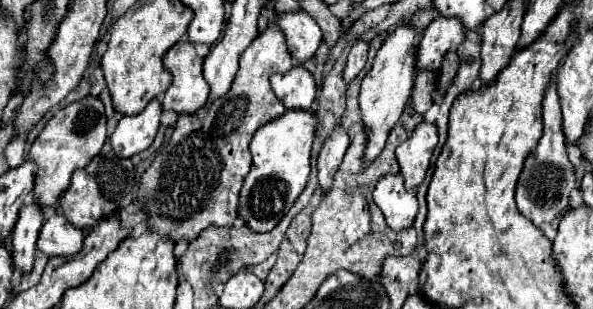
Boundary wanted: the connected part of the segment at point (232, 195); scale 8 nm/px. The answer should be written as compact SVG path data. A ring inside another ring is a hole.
M272 19L266 31L262 31L240 55L240 69L226 97L216 99L210 111L180 115L164 153L160 147L154 163L142 175L138 199L150 199L144 207L150 213L148 229L170 235L174 241L192 241L210 225L232 227L238 217L240 187L252 165L252 155L248 151L252 135L260 125L286 111L284 103L276 99L268 79L274 73L286 73L290 67L292 55L284 33L276 19Z

